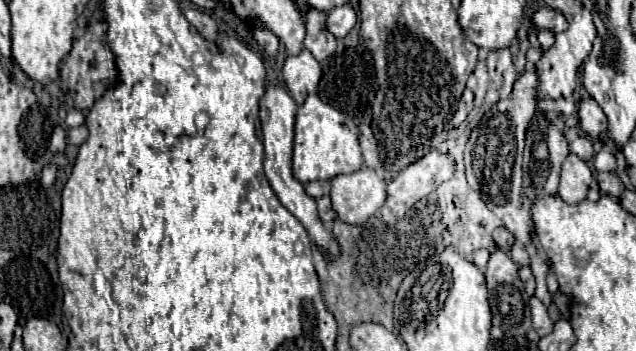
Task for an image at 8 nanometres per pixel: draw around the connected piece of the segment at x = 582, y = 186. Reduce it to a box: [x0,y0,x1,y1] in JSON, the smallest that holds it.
[558,154,592,204]

